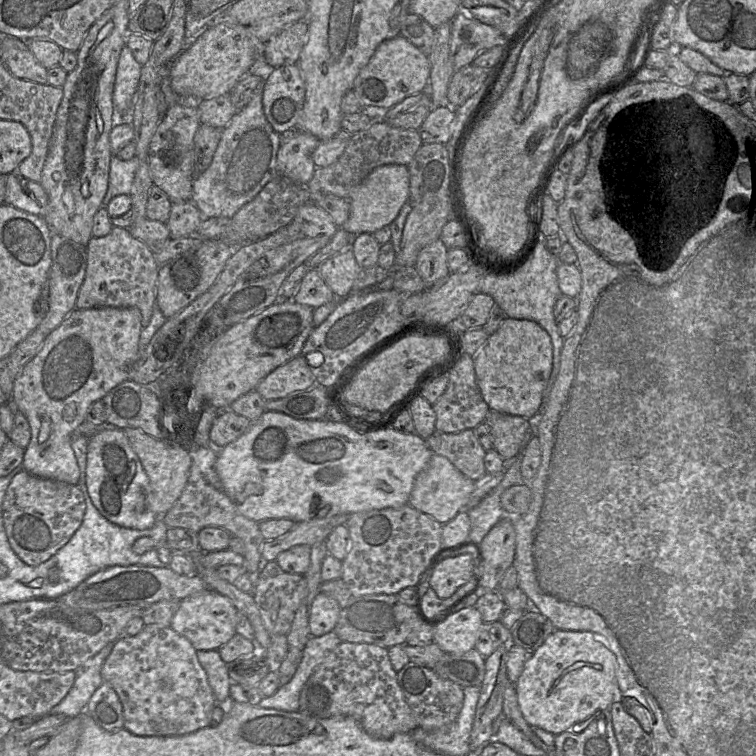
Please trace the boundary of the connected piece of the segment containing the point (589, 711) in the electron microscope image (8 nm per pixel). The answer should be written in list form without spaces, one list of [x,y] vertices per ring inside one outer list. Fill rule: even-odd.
[[[554,630],[553,633],[546,638],[543,644],[532,653],[532,657],[525,663],[523,671],[516,682],[518,703],[525,720],[532,727],[540,727],[555,735],[573,729],[575,724],[582,723],[597,712],[608,708],[608,706],[614,702],[616,688],[619,687],[616,679],[615,655],[605,646],[604,642],[599,637],[588,631]]]

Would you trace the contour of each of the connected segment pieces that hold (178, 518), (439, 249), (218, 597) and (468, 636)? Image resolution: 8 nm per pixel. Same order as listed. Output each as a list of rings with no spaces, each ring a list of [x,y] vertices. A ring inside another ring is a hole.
[[[192,462],[192,466],[190,468],[190,475],[189,475],[186,487],[185,487],[182,495],[180,496],[180,498],[174,504],[174,506],[166,513],[166,515],[164,517],[164,522],[166,523],[168,528],[185,528],[185,529],[190,529],[190,530],[192,530],[194,532],[197,532],[197,533],[200,532],[202,529],[204,529],[206,527],[220,527],[220,528],[223,528],[225,530],[227,530],[231,535],[238,536],[240,539],[242,539],[242,541],[244,542],[244,545],[245,545],[244,564],[243,564],[243,566],[245,568],[245,573],[249,574],[251,582],[253,584],[253,597],[254,597],[254,588],[256,586],[256,581],[257,581],[258,576],[259,576],[258,565],[259,565],[260,558],[261,558],[261,548],[262,548],[262,544],[265,541],[265,539],[263,538],[262,533],[261,533],[261,531],[259,529],[259,522],[251,520],[251,519],[245,517],[244,515],[242,515],[238,511],[238,508],[237,508],[236,504],[229,498],[229,496],[223,490],[219,490],[219,489],[215,488],[214,486],[212,486],[211,484],[209,484],[205,480],[205,478],[203,477],[200,469],[197,466],[194,466],[193,462]]]
[[[440,239],[435,240],[419,252],[415,268],[426,287],[435,285],[450,274],[447,252],[448,248]]]
[[[212,589],[185,598],[172,618],[170,627],[186,637],[198,650],[218,650],[237,632],[238,610],[230,599]]]
[[[468,607],[459,611],[451,611],[434,623],[429,624],[434,629],[433,642],[445,653],[463,654],[475,649],[476,642],[484,621],[476,607]]]

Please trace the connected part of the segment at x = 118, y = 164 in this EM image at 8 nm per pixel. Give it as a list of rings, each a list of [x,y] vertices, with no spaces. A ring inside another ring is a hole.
[[[135,155],[128,161],[121,160],[117,156],[111,157],[108,190],[102,201],[103,208],[106,208],[111,199],[118,195],[130,195],[138,164]]]

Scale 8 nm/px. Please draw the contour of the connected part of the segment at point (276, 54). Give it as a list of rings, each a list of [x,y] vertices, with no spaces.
[[[301,20],[272,36],[264,45],[264,58],[267,64],[273,68],[298,64],[308,35],[308,22]]]

